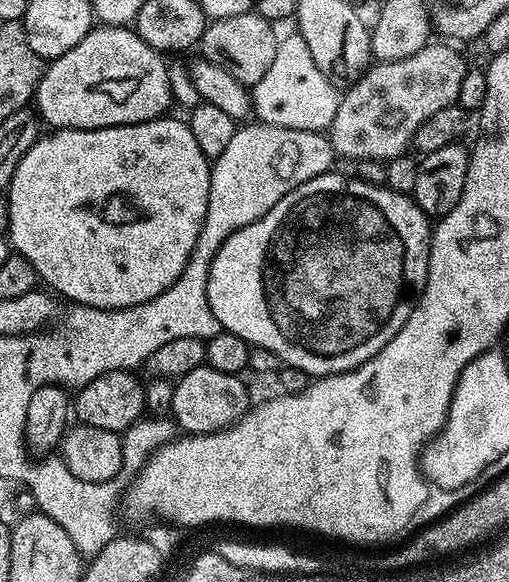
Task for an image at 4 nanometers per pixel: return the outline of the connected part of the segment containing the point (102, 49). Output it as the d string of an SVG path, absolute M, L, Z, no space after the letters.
M98 24L87 32L76 48L68 48L64 56L53 59L43 69L32 102L39 119L54 130L99 130L151 122L169 111L166 109L170 106L170 74L166 71L165 61L167 59L159 51L153 50L138 35L137 29Z

